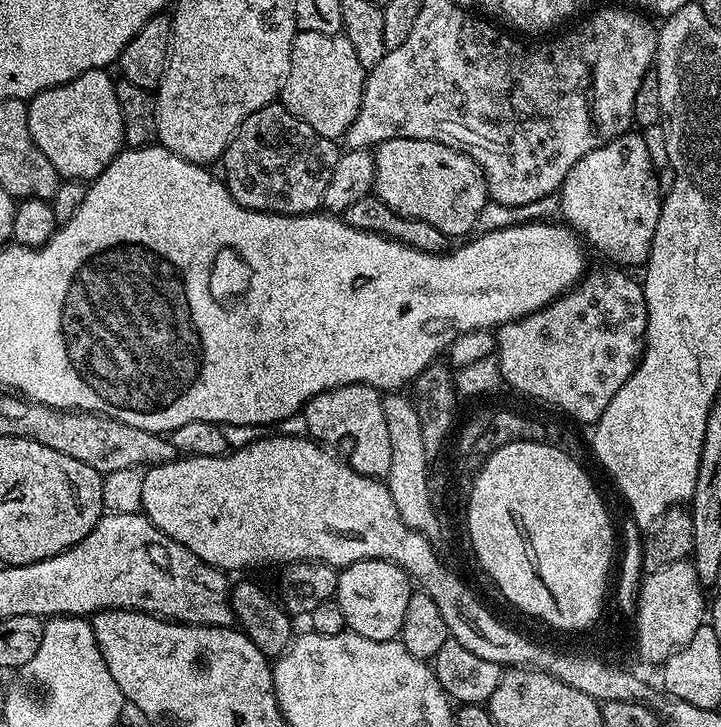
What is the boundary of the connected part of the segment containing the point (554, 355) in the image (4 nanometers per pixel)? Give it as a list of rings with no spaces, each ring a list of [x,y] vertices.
[[[608,266],[605,272],[591,272],[589,271],[575,288],[570,288],[560,295],[553,304],[539,308],[538,311],[531,312],[529,316],[523,316],[521,320],[512,320],[509,324],[501,324],[495,333],[496,351],[494,353],[494,359],[500,366],[503,383],[508,388],[510,386],[514,391],[521,392],[524,396],[533,396],[536,400],[545,400],[545,405],[559,410],[563,415],[573,415],[581,425],[588,424],[588,426],[595,425],[596,421],[602,418],[606,406],[610,406],[610,398],[614,398],[614,394],[618,394],[618,390],[622,390],[622,386],[628,381],[630,374],[634,374],[634,370],[640,364],[640,357],[644,354],[644,339],[648,333],[648,311],[646,310],[643,283],[639,279],[631,280],[624,273],[627,271],[617,270],[612,266]]]

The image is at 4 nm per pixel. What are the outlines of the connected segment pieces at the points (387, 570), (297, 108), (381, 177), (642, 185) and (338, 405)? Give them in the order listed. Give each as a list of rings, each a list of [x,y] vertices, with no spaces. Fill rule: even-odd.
[[[359,560],[349,564],[336,578],[335,599],[346,614],[347,631],[356,632],[364,638],[376,640],[395,640],[402,630],[402,618],[406,618],[406,606],[414,591],[413,581],[408,573],[390,560]]]
[[[297,31],[290,50],[290,66],[284,76],[278,100],[287,112],[309,124],[314,131],[322,134],[322,138],[336,142],[346,134],[346,130],[350,130],[354,118],[358,118],[358,110],[364,93],[365,75],[366,70],[362,62],[358,62],[358,57],[354,54],[354,46],[350,46],[350,42],[343,34],[331,36]]]
[[[390,138],[386,142],[375,145],[372,157],[374,158],[372,186],[375,196],[382,202],[386,202],[390,210],[406,218],[422,218],[422,222],[430,222],[430,226],[442,230],[442,234],[450,238],[464,235],[467,237],[476,228],[478,214],[482,214],[482,206],[490,202],[484,171],[480,169],[478,162],[474,162],[474,158],[459,152],[457,148],[451,148],[433,140]]]
[[[629,130],[598,150],[590,150],[566,174],[558,195],[567,227],[588,238],[587,243],[609,256],[613,265],[647,265],[654,226],[658,226],[662,189],[639,131]]]
[[[347,384],[312,396],[302,409],[308,427],[307,435],[317,442],[336,446],[339,440],[349,440],[353,448],[346,453],[352,469],[363,476],[387,477],[390,470],[390,434],[381,393],[368,384]]]

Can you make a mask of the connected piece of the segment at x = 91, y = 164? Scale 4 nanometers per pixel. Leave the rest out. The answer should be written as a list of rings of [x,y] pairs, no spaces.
[[[91,68],[78,74],[78,78],[70,82],[42,90],[27,101],[27,106],[30,138],[34,138],[38,150],[42,150],[46,158],[50,158],[50,166],[54,166],[57,174],[65,180],[97,180],[125,147],[122,110],[118,110],[116,82],[106,76],[103,68]]]

